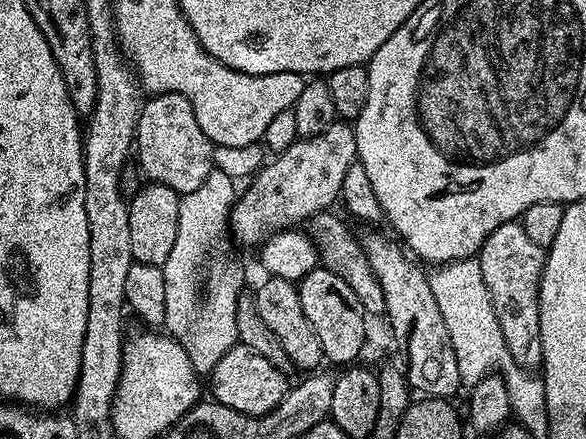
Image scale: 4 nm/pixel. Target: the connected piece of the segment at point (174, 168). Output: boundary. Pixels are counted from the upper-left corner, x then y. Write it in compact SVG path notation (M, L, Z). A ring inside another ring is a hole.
M164 93L147 98L142 104L142 112L138 114L138 134L136 136L136 159L142 166L141 174L149 182L168 185L179 197L192 193L192 189L204 185L204 177L215 170L214 166L215 144L210 142L210 138L200 129L200 124L196 121L196 113L192 113L192 105L188 97L180 93Z

